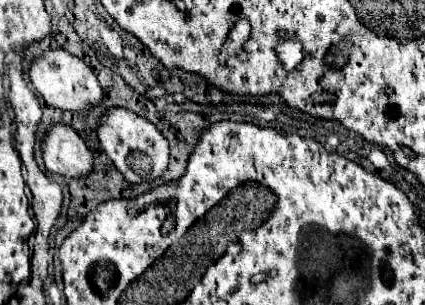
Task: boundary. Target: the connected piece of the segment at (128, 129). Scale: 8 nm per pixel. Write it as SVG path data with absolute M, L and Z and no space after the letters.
M106 108L98 120L98 142L128 182L152 182L168 166L168 142L152 122L128 108Z

